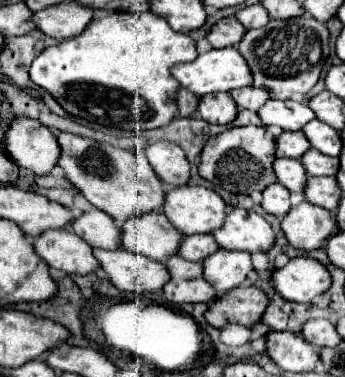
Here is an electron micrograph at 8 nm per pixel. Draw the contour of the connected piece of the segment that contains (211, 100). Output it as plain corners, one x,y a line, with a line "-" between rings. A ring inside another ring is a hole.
227,93
219,95
203,95
199,99
197,107
199,115
207,119
207,123
217,123
217,125
227,125
235,119
237,115
237,105

